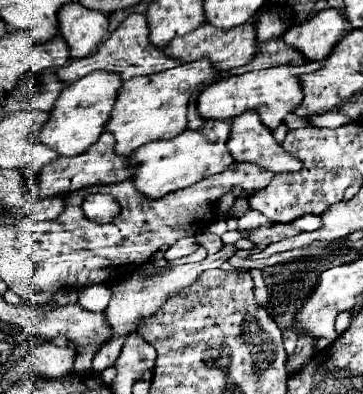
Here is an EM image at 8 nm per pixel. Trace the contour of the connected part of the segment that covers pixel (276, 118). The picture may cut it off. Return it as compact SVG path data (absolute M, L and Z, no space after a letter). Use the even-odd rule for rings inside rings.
M305 63L299 67L293 65L279 65L271 69L261 69L261 71L249 71L243 75L231 75L225 77L207 89L201 91L197 99L197 109L201 119L233 119L245 111L255 111L261 117L261 123L267 129L277 129L283 123L283 117L301 103L303 93L299 89L299 73L305 73L309 69L317 69L321 63Z

